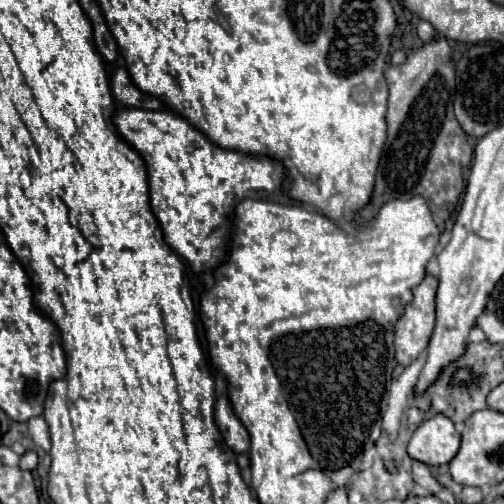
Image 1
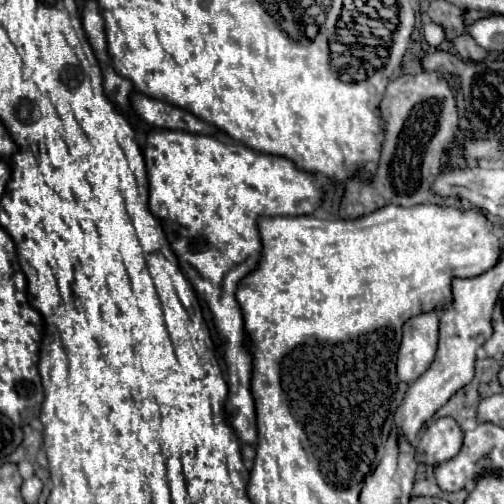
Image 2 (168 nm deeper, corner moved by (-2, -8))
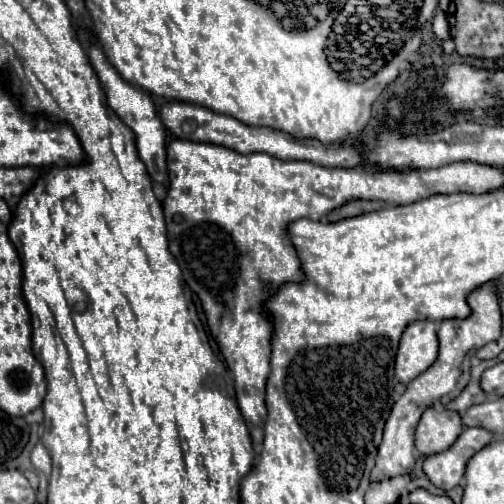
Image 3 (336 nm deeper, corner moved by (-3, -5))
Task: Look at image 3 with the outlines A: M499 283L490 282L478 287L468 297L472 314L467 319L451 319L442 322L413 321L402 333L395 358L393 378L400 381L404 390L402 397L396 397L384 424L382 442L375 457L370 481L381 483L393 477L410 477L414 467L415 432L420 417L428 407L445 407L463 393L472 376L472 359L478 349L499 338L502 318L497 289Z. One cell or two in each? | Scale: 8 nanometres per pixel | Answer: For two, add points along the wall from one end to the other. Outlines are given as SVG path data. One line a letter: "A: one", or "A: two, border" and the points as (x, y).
A: two, border (438, 323), (436, 328), (438, 351), (434, 360), (403, 387)

